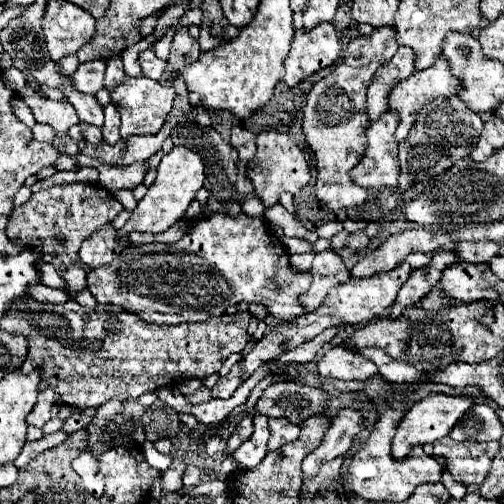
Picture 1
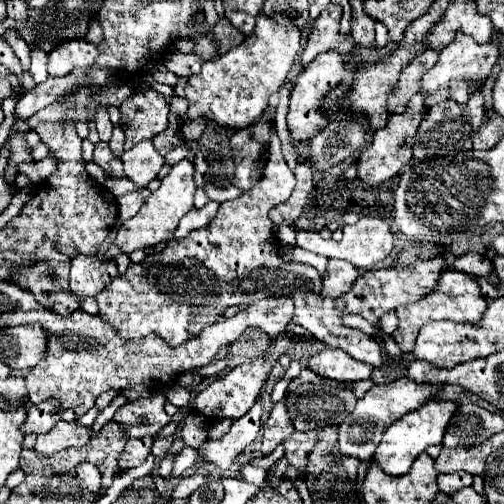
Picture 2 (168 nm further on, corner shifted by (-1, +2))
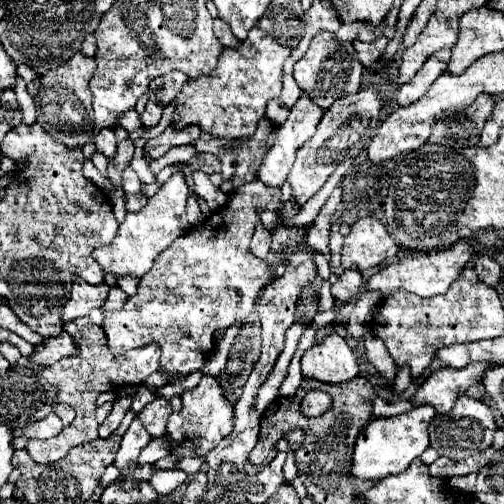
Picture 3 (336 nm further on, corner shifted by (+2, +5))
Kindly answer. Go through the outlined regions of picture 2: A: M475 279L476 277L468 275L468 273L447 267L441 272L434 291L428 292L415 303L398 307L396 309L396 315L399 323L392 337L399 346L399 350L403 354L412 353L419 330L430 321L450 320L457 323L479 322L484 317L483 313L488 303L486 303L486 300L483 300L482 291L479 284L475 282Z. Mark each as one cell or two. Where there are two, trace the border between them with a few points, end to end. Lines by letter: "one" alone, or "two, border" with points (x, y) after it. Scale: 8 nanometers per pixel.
A: one

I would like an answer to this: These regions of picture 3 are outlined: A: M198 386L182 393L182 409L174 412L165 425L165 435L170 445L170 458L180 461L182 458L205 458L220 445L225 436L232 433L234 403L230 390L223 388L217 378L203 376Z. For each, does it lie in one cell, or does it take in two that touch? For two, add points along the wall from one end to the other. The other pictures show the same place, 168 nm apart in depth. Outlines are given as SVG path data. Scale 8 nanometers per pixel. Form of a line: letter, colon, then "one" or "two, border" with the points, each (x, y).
A: one

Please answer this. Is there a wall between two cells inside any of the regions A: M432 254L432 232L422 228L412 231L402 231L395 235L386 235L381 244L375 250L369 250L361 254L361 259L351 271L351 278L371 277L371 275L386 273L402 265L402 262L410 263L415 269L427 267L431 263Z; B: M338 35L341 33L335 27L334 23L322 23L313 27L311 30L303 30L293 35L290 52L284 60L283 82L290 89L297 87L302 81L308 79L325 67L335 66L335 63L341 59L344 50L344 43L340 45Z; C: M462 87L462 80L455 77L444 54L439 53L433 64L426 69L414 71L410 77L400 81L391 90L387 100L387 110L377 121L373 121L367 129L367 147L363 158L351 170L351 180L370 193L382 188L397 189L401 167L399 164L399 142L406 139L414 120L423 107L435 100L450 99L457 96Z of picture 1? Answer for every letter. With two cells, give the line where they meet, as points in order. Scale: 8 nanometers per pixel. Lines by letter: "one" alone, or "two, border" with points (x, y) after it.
A: two, border (430, 254), (419, 251), (412, 252), (404, 259), (405, 261)
B: one
C: two, border (387, 108), (391, 108), (398, 114), (398, 123), (394, 130), (394, 137), (399, 141)

